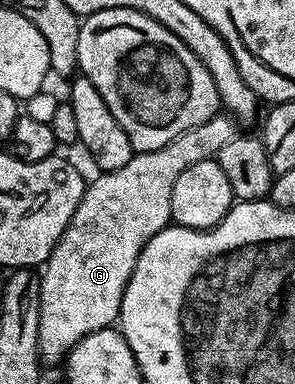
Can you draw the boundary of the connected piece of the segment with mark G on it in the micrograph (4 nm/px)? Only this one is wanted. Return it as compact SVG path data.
M225 113L213 115L204 125L196 125L192 129L188 129L184 133L180 133L180 137L176 137L166 147L161 147L155 151L140 151L128 161L128 165L120 165L120 169L115 171L103 171L95 174L95 179L89 180L86 192L82 195L80 205L76 209L76 213L72 213L72 221L68 225L68 229L64 229L64 233L60 237L60 241L56 245L56 249L52 249L52 253L46 258L46 262L40 271L40 337L38 338L38 358L43 364L49 363L61 364L69 355L78 342L86 335L91 335L97 331L103 331L105 327L114 327L119 322L120 312L122 309L122 294L128 285L128 281L134 272L136 261L140 257L140 253L144 249L144 245L148 245L148 241L156 233L160 233L171 222L170 206L172 205L172 185L176 185L176 177L180 177L180 173L184 173L184 169L188 169L188 165L196 165L205 159L212 159L217 156L220 148L228 145L228 141L232 141L236 134L235 120L231 119Z

